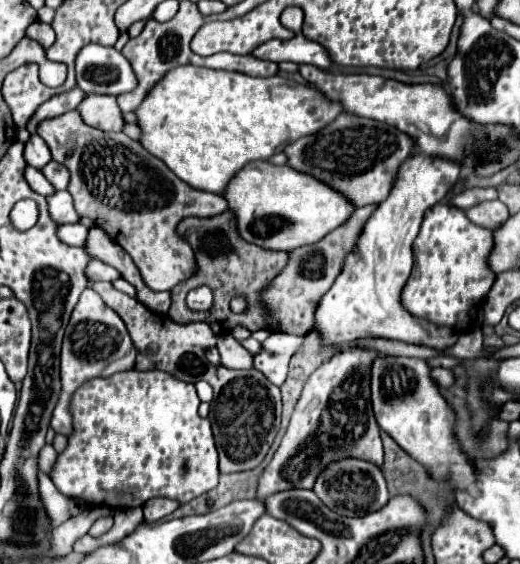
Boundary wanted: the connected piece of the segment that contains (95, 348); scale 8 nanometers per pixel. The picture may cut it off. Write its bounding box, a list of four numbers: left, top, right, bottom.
[51,287,135,437]

